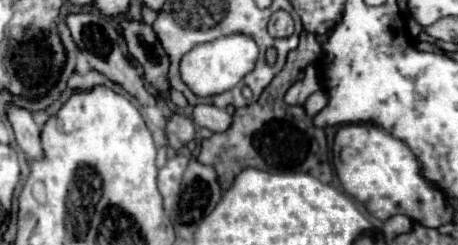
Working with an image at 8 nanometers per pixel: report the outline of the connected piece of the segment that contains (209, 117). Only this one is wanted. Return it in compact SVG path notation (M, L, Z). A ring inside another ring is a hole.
M198 104L194 108L194 122L198 126L206 126L212 132L224 132L232 126L232 114L224 108L216 108L212 104Z

